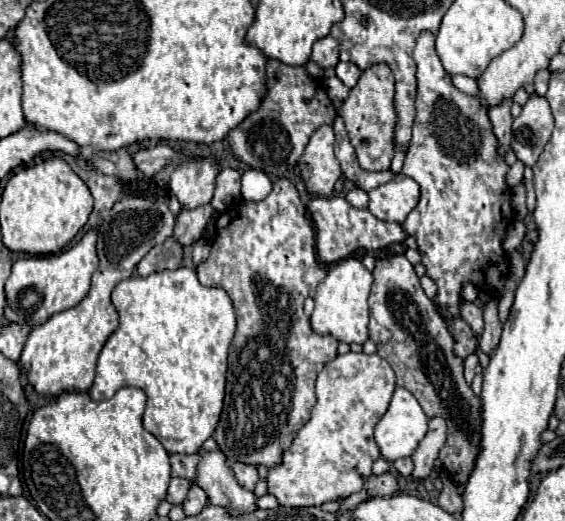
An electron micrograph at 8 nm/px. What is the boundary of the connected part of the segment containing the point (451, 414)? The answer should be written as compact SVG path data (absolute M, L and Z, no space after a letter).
M392 256L386 260L378 260L374 268L374 284L372 284L372 294L370 294L370 304L384 304L386 310L390 312L390 318L394 320L392 324L378 324L374 314L370 314L370 340L376 342L378 346L378 356L382 356L394 370L396 374L396 386L406 388L416 396L420 406L424 408L428 418L444 418L448 426L448 440L440 450L440 462L450 476L452 482L456 484L466 484L470 472L474 470L476 458L482 450L480 440L482 440L482 402L480 398L472 392L472 386L464 380L464 362L454 354L454 336L446 324L446 320L440 316L432 300L424 294L420 280L414 272L414 266L406 260L406 256Z

